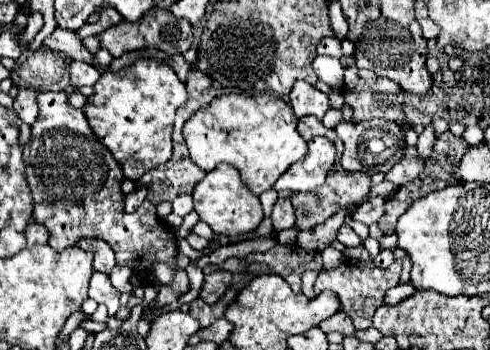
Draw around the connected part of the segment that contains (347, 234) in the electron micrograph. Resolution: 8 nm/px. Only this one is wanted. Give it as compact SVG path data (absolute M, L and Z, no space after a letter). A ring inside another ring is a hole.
M341 225L341 227L339 227L337 239L339 239L345 247L357 247L357 245L361 245L359 235L357 235L349 225Z

